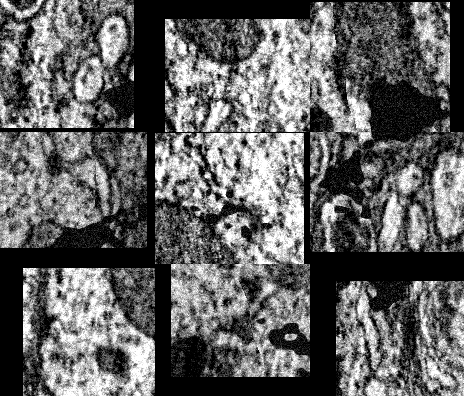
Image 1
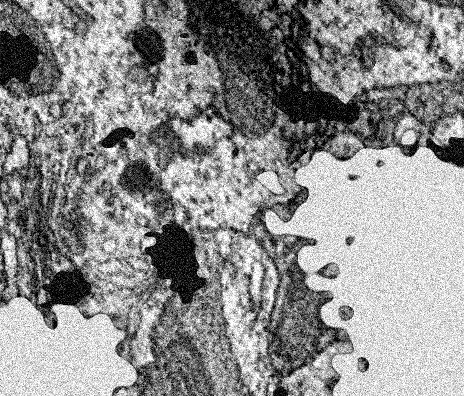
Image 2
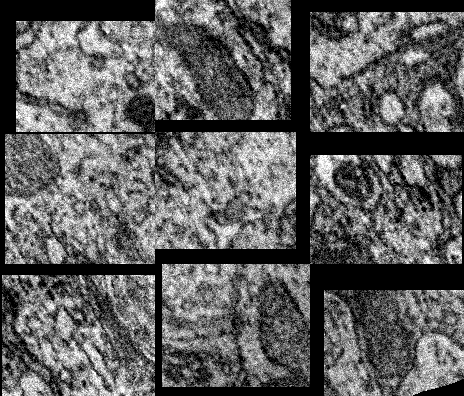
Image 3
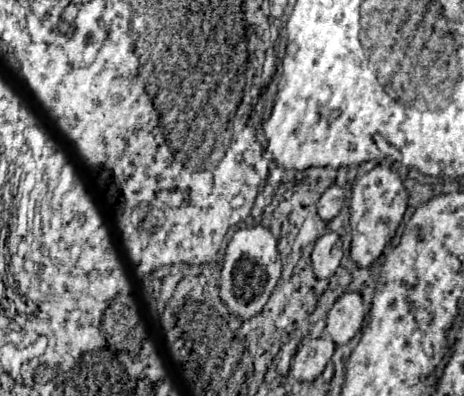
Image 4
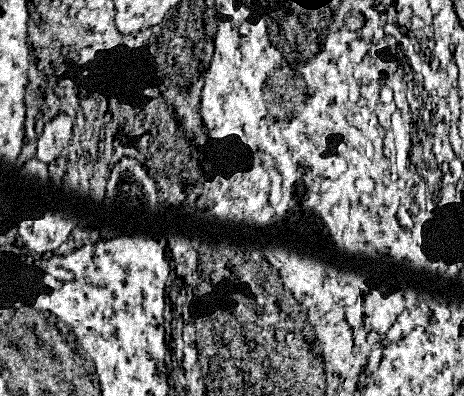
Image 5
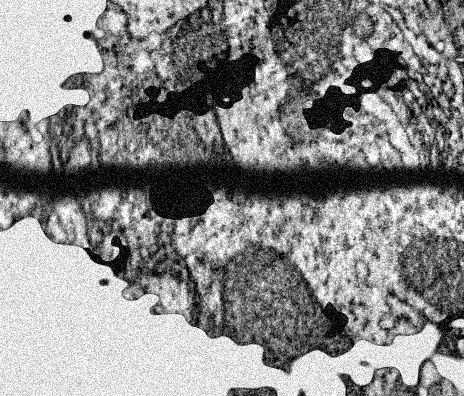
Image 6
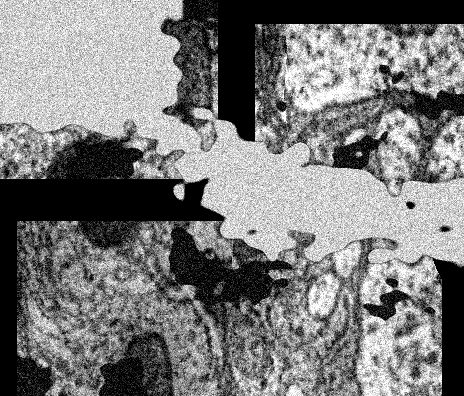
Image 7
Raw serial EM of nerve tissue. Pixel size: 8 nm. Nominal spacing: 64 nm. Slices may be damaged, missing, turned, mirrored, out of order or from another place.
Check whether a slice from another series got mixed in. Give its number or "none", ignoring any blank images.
none

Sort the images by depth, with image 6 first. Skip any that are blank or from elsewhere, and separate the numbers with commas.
6, 5, 4, 7, 1, 2, 3

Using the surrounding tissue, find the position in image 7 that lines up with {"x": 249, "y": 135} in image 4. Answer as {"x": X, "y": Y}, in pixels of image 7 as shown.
{"x": 265, "y": 126}

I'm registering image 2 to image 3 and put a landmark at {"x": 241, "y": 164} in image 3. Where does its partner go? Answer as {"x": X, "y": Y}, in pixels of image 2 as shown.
{"x": 228, "y": 176}

